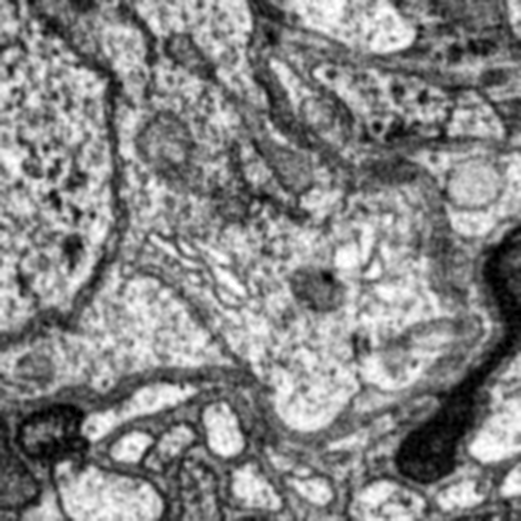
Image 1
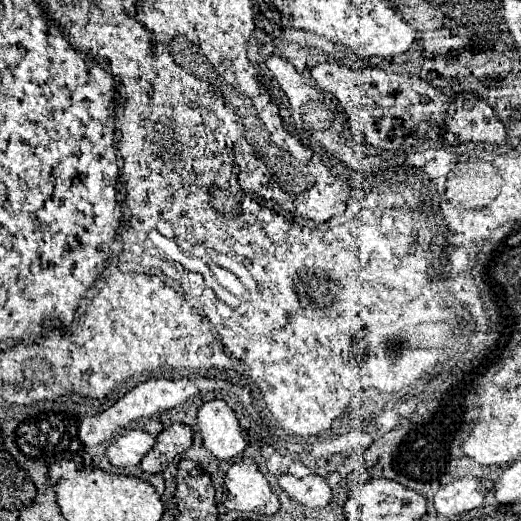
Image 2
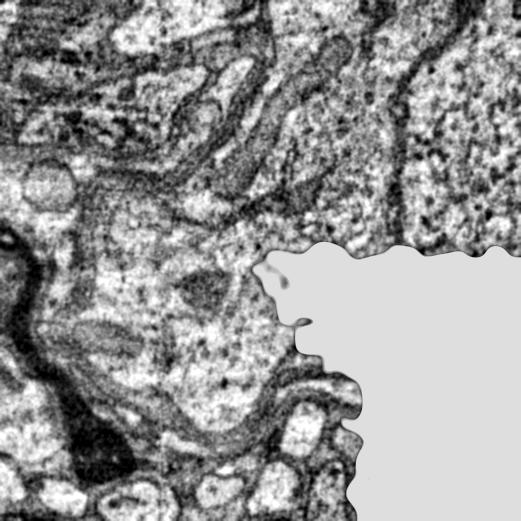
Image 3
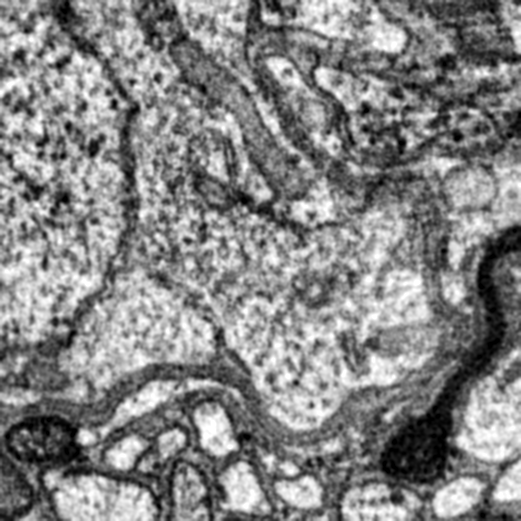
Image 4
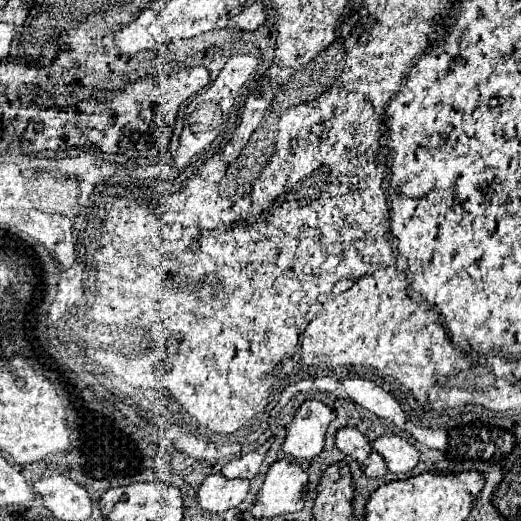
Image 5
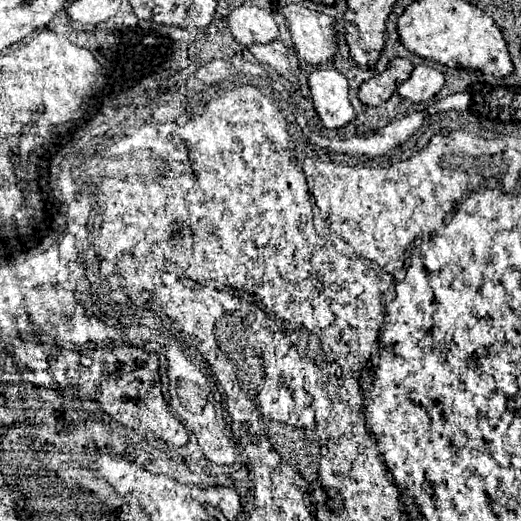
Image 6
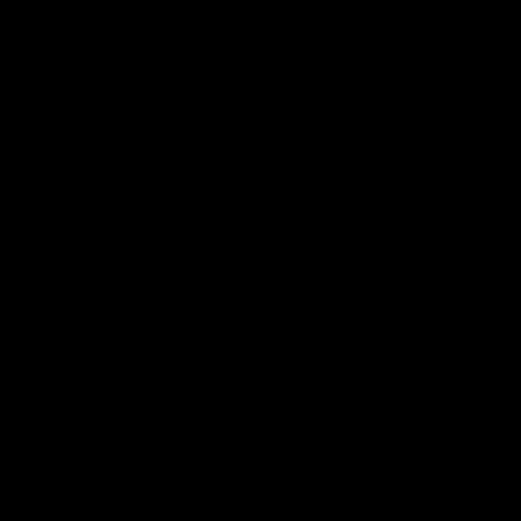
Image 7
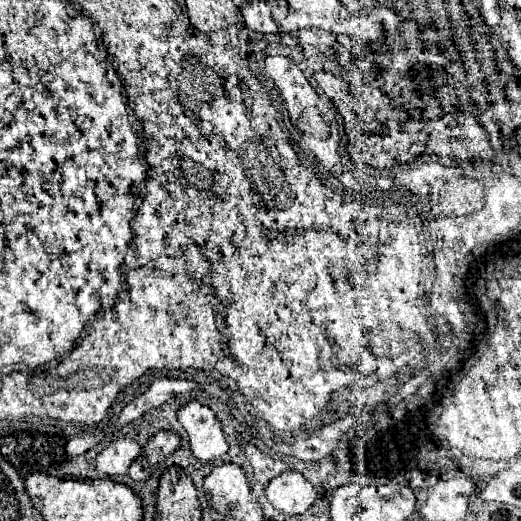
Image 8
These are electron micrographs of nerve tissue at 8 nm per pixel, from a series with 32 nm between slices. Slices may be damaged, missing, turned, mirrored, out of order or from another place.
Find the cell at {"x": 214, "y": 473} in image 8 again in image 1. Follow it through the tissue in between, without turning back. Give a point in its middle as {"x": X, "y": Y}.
{"x": 250, "y": 490}

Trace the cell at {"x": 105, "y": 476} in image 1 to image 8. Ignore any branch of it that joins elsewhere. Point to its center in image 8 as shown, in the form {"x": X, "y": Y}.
{"x": 105, "y": 514}

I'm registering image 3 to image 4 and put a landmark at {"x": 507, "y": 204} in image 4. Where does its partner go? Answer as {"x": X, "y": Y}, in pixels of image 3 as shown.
{"x": 13, "y": 204}

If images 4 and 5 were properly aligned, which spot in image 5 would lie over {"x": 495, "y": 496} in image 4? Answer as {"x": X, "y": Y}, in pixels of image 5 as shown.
{"x": 25, "y": 496}

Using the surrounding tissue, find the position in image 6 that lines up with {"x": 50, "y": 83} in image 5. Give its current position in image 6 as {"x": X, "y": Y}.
{"x": 32, "y": 413}

